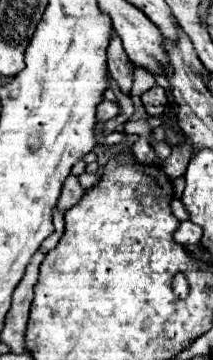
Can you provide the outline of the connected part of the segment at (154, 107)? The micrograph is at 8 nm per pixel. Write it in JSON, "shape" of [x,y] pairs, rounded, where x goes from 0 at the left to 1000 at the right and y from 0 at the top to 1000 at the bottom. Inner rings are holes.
{"shape":[[[723,236],[704,253],[685,253],[667,264],[667,286],[676,286],[695,319],[761,319],[779,308],[779,292],[789,292],[779,247],[761,247],[751,236]]]}

